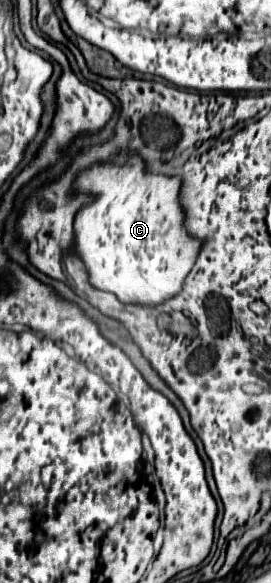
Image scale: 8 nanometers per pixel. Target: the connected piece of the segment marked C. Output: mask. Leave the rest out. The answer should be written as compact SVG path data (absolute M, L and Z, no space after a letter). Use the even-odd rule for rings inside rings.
M126 152L120 154L114 160L114 164L94 166L76 178L74 184L76 192L88 192L96 196L96 200L84 206L74 220L76 232L74 248L86 264L92 286L116 294L120 302L138 302L150 306L156 302L164 302L180 292L186 274L192 270L196 262L200 242L190 238L182 226L184 212L178 204L178 186L180 186L178 178L154 176L150 172L146 178L144 162L138 156L128 158Z

